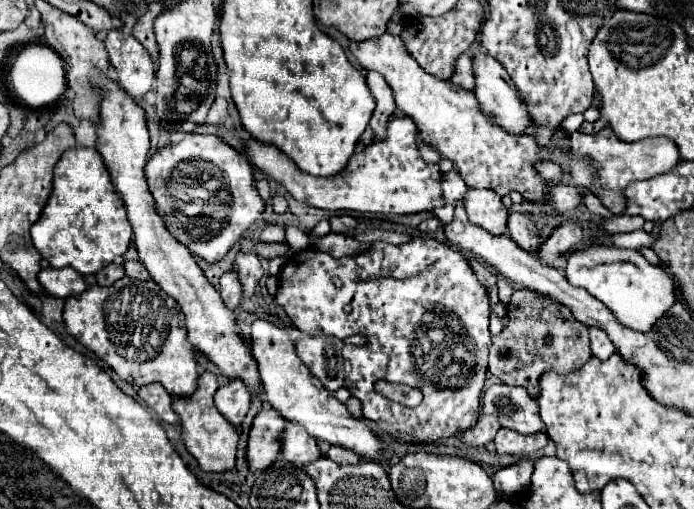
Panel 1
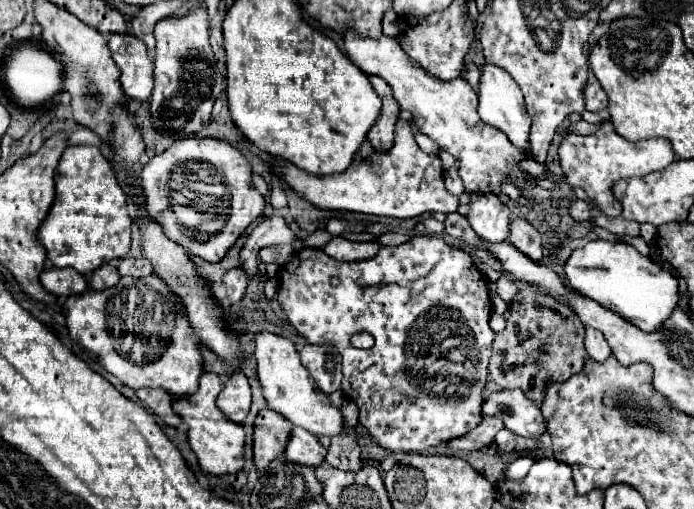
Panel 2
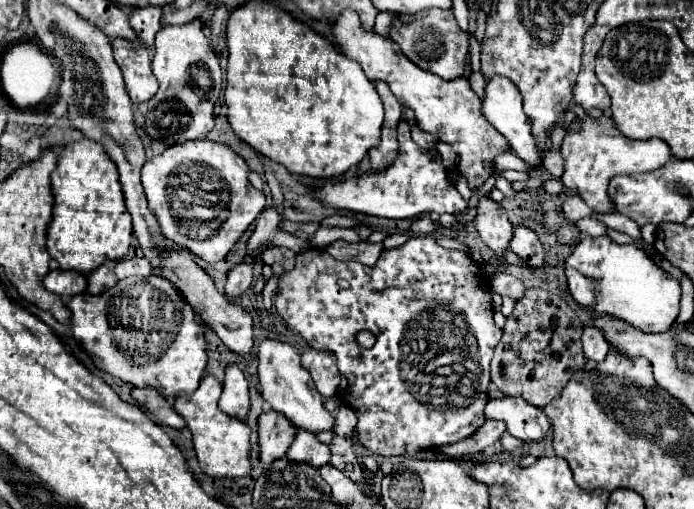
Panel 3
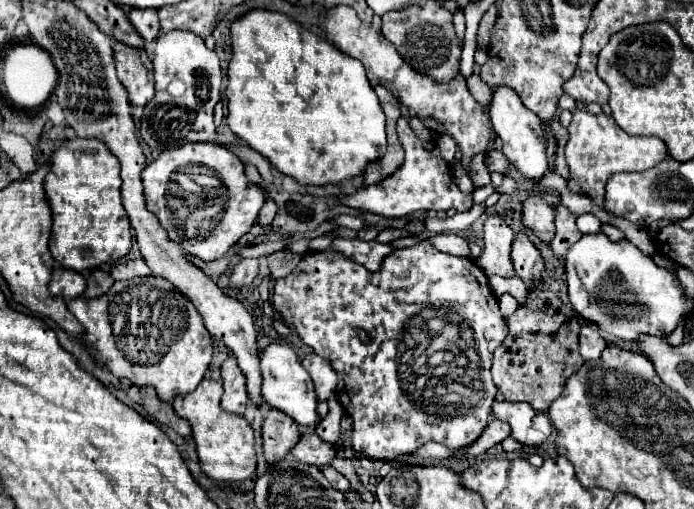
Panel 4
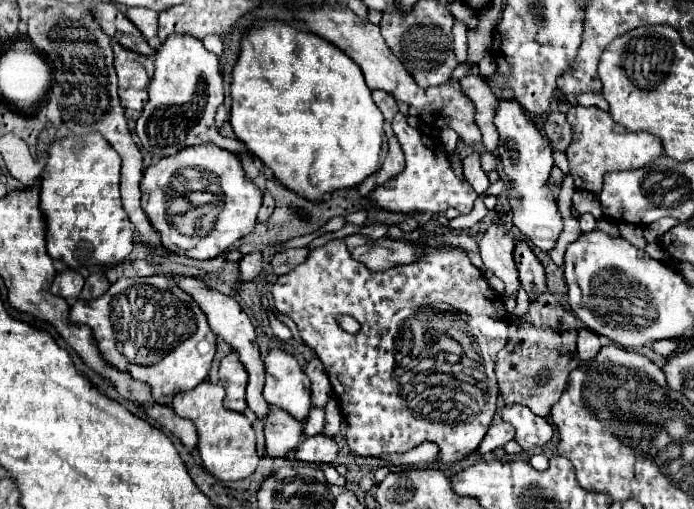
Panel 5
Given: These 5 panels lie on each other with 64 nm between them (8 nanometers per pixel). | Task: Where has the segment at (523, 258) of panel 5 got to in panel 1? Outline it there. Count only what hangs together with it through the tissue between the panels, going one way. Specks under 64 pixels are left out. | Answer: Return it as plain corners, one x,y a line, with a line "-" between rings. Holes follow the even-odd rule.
510,212
508,214
508,236
524,250
534,252
540,246
540,236
538,236
538,228
534,226
534,222
520,212

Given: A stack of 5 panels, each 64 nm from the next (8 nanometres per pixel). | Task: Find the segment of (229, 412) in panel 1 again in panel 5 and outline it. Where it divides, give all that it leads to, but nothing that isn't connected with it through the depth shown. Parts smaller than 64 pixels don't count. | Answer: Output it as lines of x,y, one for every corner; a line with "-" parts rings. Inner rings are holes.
236,352
228,354
220,362
220,382
226,388
224,406
234,412
244,412
246,408
246,372
240,360
236,360

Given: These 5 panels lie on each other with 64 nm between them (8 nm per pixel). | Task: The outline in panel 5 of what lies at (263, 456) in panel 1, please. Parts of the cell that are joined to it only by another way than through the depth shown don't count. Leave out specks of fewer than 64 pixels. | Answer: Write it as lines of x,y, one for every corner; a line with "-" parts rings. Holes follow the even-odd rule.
270,408
264,436
266,436
266,452
270,458
284,458
290,450
298,446
304,434
304,424
292,418
288,412
280,408

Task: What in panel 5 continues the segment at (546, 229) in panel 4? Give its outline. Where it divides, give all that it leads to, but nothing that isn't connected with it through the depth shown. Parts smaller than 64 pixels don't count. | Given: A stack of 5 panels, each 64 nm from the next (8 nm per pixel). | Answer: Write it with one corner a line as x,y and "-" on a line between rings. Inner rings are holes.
498,100
498,108
494,114
494,126
500,134
500,142
506,146
498,146
498,156
504,172
508,174
510,186
506,196
510,198
510,208
514,212
512,222
520,228
520,232
534,242
544,252
550,252
562,232
562,220
556,208
556,198
548,192
548,176
554,166
550,144
544,132
538,128
536,120
516,102
516,100

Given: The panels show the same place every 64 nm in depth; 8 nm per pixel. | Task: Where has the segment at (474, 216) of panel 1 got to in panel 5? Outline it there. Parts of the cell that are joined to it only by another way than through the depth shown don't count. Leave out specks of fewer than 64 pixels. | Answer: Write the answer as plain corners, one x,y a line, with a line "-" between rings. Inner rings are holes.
490,224
484,238
480,240
480,256
484,268
494,272
506,284
506,294
510,296
516,296
516,290
520,286
512,258
514,246
514,234
504,224

